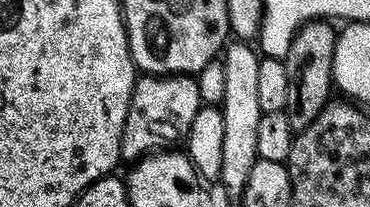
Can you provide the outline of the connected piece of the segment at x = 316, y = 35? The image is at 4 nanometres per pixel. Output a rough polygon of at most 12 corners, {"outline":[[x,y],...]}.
{"outline":[[304,23],[290,40],[286,113],[306,129],[328,105],[338,30]]}

